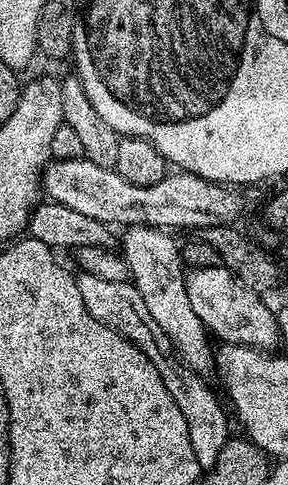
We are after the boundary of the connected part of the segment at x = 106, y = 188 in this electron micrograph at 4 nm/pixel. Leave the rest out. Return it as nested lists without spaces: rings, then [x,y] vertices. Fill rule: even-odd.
[[[84,156],[50,160],[43,174],[43,189],[48,200],[79,211],[90,219],[120,227],[153,225],[166,231],[200,231],[212,225],[236,222],[241,213],[241,197],[237,194],[240,192],[222,182],[208,181],[194,173],[173,171],[159,179],[159,183],[151,183],[151,187],[139,187],[135,183],[127,183],[116,169],[99,167],[99,163],[91,163]]]

